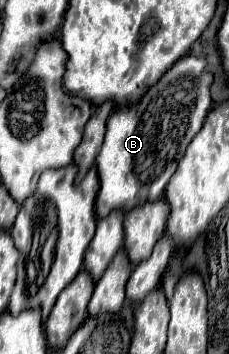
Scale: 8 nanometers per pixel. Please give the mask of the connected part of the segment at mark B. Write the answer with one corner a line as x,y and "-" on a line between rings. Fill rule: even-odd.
185,55
143,95
137,105
121,107
111,115
107,121
105,143
97,155
97,219
107,217
111,211
127,213
143,203
163,197
177,163
209,113
211,81
213,77
205,73
205,59

